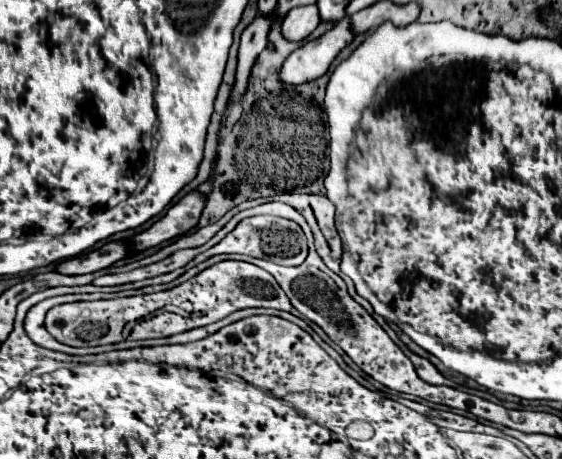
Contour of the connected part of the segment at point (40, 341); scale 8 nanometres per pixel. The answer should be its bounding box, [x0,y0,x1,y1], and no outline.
[26,295,88,355]

